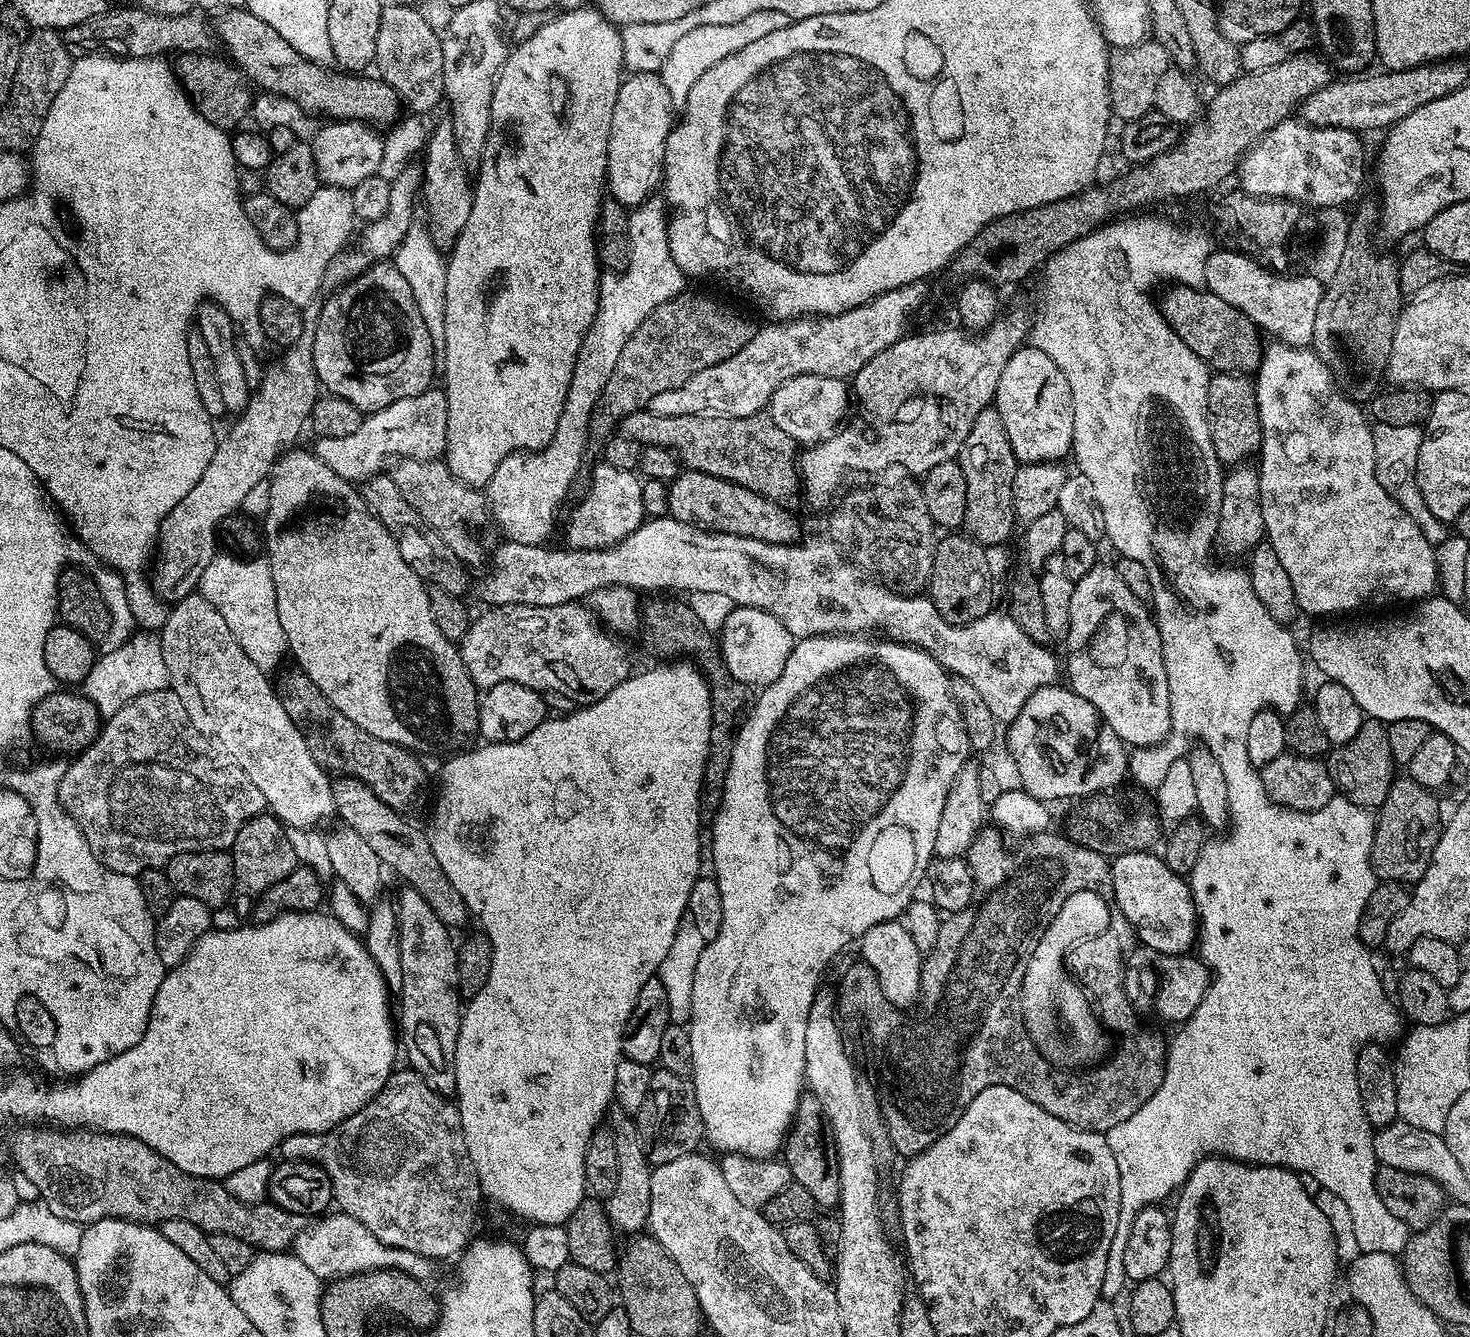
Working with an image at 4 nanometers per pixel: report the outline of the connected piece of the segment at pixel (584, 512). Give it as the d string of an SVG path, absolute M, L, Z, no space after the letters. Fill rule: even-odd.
M600 462L592 472L592 481L588 484L588 493L584 501L572 512L568 520L567 547L570 548L606 548L625 540L640 527L646 519L642 490L644 485L636 472L618 470L614 466Z

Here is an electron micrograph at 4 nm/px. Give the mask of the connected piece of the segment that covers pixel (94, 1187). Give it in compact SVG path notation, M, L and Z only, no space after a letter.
M52 1126L17 1128L20 1129L12 1136L11 1163L19 1172L26 1174L34 1186L38 1186L43 1204L50 1206L58 1218L66 1218L75 1224L87 1226L99 1220L129 1220L135 1224L158 1226L164 1220L182 1218L182 1222L194 1222L194 1226L209 1234L234 1234L234 1238L250 1242L252 1249L261 1253L287 1253L300 1231L306 1227L305 1217L282 1210L274 1203L244 1204L231 1196L221 1181L191 1176L178 1170L174 1162L133 1136L117 1136L95 1130L67 1132Z

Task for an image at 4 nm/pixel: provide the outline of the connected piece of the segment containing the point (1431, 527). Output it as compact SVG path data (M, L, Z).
M1377 423L1373 427L1372 437L1374 438L1374 466L1378 474L1378 482L1382 482L1385 490L1412 515L1414 522L1418 522L1422 534L1426 534L1428 541L1438 546L1442 541L1448 539L1450 528L1445 521L1434 518L1434 514L1430 514L1416 485L1418 450L1422 446L1423 431L1414 425L1388 426Z

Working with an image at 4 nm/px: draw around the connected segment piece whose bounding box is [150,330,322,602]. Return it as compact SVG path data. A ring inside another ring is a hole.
M304 331L302 338L294 342L289 348L283 349L280 365L263 373L260 377L260 387L255 389L252 399L239 413L236 425L228 432L228 437L221 439L214 450L214 458L210 458L210 466L206 466L202 478L198 478L197 484L190 489L190 494L166 514L166 518L160 523L160 535L158 537L158 560L160 565L153 567L150 572L150 583L157 596L164 602L175 602L193 595L197 591L202 570L210 566L210 562L218 555L218 533L222 525L233 519L236 512L244 504L244 499L263 485L269 479L272 467L280 459L285 450L291 449L297 443L300 431L306 428L312 415L312 408L322 392L322 385L314 370L314 358L312 357L312 332Z

